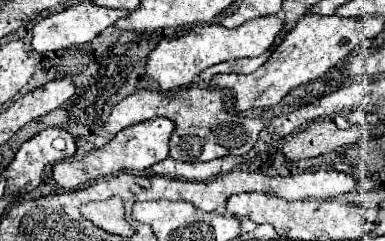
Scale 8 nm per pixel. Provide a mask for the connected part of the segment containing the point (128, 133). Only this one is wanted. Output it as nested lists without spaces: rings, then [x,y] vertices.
[[[154,118],[148,122],[128,126],[120,130],[106,146],[90,152],[82,160],[62,160],[54,164],[52,176],[58,186],[66,190],[74,190],[92,180],[98,180],[116,172],[144,172],[168,156],[168,140],[170,140],[172,130],[174,130],[174,124],[168,118]]]

